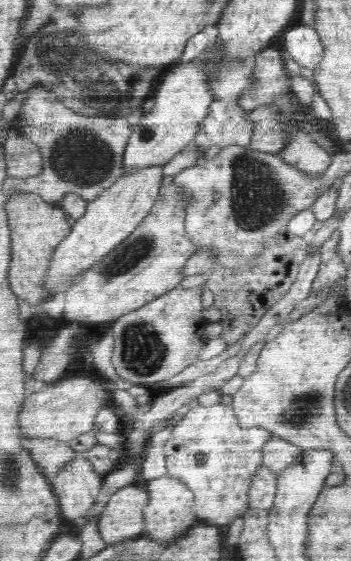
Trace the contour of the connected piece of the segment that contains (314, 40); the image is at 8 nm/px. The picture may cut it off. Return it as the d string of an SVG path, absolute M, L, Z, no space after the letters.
M307 25L288 28L283 36L283 48L303 68L319 66L324 50L318 33Z

